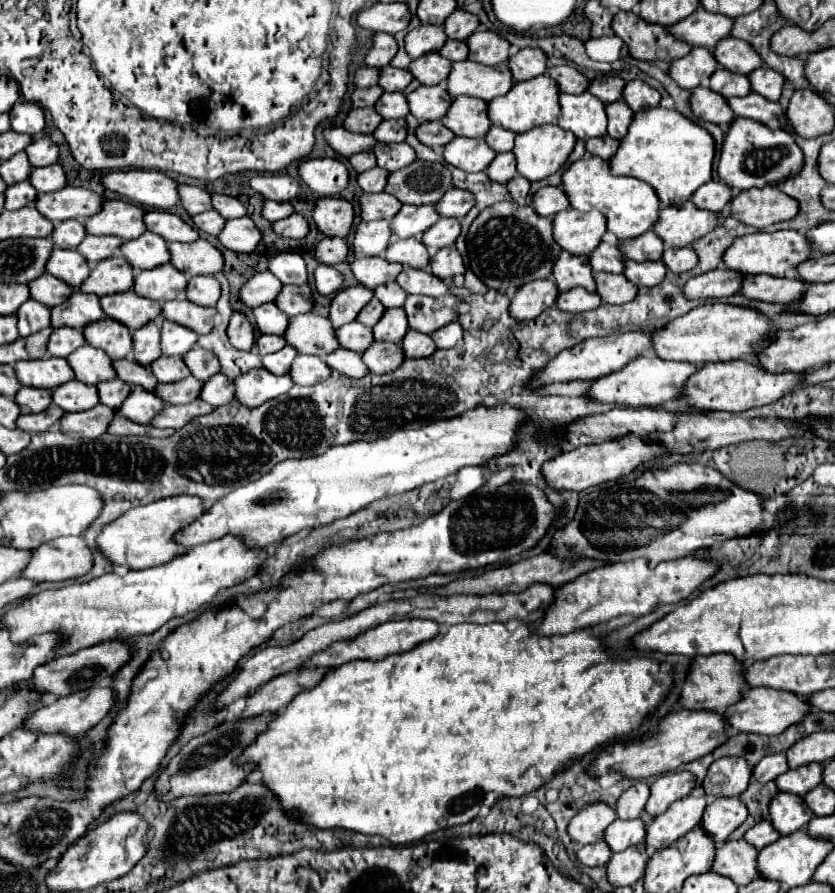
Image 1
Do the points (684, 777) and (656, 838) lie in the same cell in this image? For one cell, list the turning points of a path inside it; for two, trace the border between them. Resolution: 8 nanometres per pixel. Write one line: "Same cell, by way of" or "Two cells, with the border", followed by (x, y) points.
Two cells, with the border (655, 816), (667, 811), (679, 799), (695, 793)

